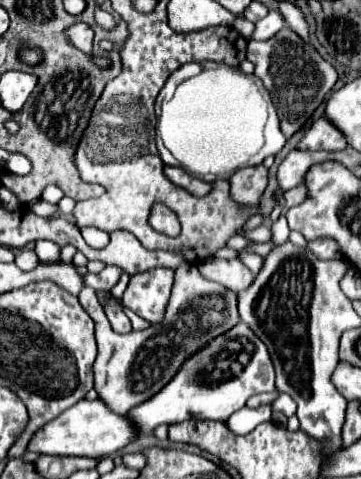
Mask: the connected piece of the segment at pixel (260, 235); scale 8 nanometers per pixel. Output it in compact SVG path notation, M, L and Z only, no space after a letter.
M264 222L262 226L258 226L258 228L256 228L256 230L252 230L252 232L246 232L244 236L246 236L246 238L250 238L250 240L254 240L254 242L270 242L270 240L272 240L270 224L268 224L268 222Z

